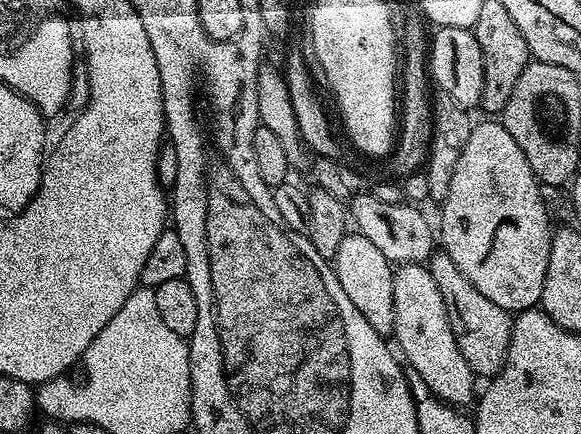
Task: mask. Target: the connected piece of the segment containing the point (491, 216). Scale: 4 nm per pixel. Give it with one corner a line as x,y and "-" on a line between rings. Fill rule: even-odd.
478,121
471,136
467,136
463,156
459,156
459,164
455,164
455,176
451,176
451,189
440,203
439,242
445,245
442,246
444,253
455,260
459,272
463,272
487,300
510,312
531,310
540,303
543,280
547,276
547,260
555,233
554,227
549,227
551,211
541,195
542,183
531,172
527,156
523,156
523,148
515,144
511,132
507,132
500,121
485,121
489,122

